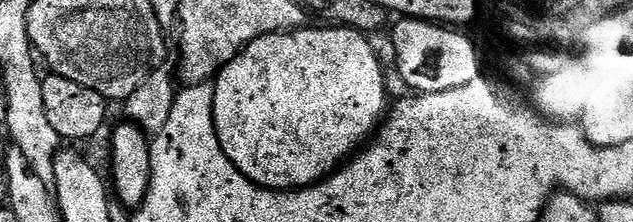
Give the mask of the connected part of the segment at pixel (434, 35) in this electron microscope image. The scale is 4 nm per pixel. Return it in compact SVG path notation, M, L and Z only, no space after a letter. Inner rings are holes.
M403 17L394 26L394 58L398 61L398 74L418 94L448 92L448 88L464 88L480 77L478 50L458 28L437 22L424 22L421 18Z

